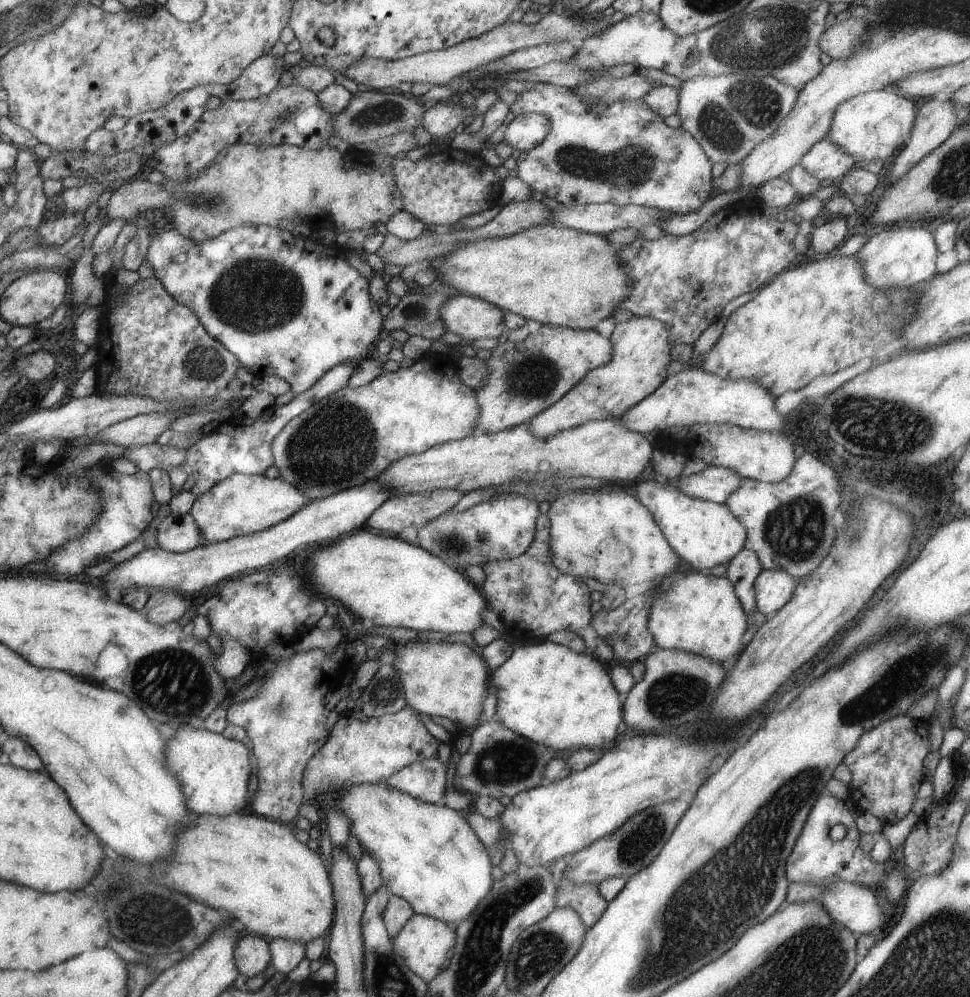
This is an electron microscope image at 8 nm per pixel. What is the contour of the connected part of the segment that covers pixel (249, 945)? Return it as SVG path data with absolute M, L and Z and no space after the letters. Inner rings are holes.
M245 933L234 950L237 970L247 979L263 974L272 961L269 940Z

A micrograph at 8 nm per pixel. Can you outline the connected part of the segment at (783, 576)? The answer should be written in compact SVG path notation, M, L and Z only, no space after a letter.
M763 569L754 586L756 610L764 615L780 611L791 600L797 582L785 571Z

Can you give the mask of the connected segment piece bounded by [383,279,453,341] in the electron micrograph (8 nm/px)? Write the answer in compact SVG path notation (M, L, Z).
M439 279L430 286L430 288L422 287L421 290L416 293L408 291L408 293L401 298L398 306L392 308L390 316L383 320L383 328L389 332L401 329L406 331L410 336L419 335L425 339L430 339L430 341L440 339L446 331L439 318L439 309L452 295L452 290Z

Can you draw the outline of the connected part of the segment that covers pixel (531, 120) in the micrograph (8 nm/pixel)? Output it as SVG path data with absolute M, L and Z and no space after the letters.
M542 114L516 115L504 130L504 141L514 150L530 151L546 139L549 129L549 121Z

